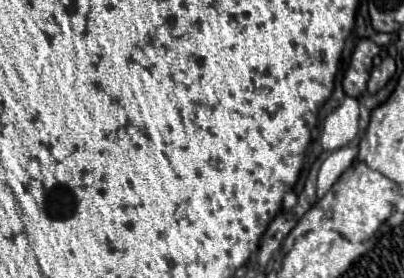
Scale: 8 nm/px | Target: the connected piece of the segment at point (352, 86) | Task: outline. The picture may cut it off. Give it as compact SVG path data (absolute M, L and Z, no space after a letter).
M367 38L357 42L353 56L351 56L349 70L345 72L345 78L343 78L343 90L347 96L359 98L367 90L367 80L373 70L373 58L379 52L381 52L381 48Z

